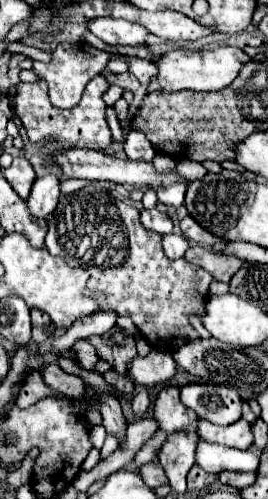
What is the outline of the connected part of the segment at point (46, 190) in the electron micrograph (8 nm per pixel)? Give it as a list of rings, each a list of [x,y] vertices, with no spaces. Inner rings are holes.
[[[55,175],[37,177],[31,189],[31,195],[27,199],[29,211],[37,219],[45,219],[55,211],[57,201],[59,201],[59,179]]]

